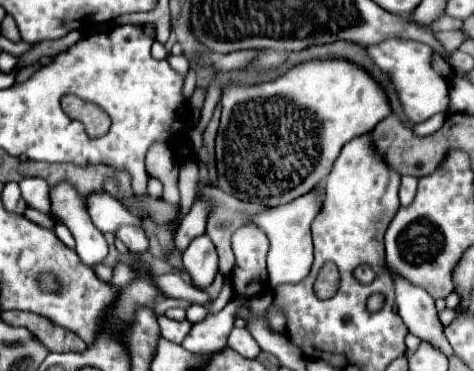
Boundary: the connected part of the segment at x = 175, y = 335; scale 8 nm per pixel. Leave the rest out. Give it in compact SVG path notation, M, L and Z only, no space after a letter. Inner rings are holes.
M162 315L158 319L158 323L160 323L160 329L162 329L162 337L172 341L172 343L182 343L182 339L190 333L190 327L192 327L192 323L188 319L172 321L166 315Z

